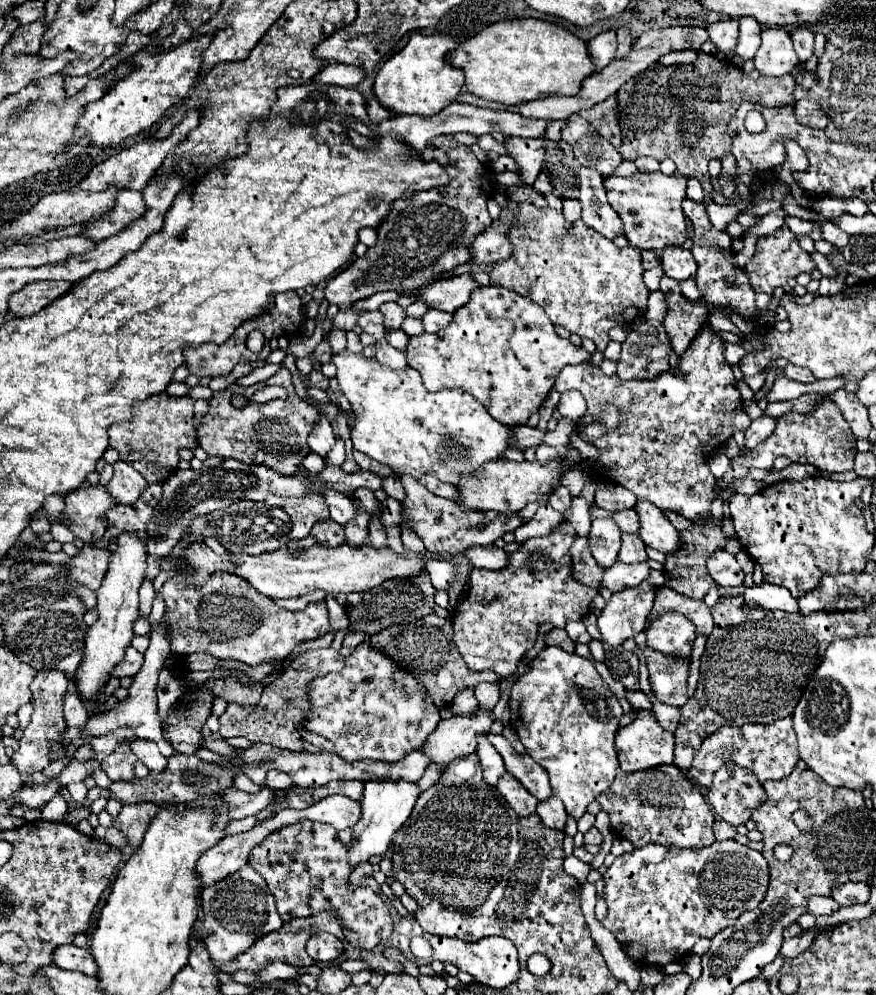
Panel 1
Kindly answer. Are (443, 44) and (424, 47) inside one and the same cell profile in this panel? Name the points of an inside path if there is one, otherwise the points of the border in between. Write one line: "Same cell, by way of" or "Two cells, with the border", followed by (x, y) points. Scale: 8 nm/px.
Same cell, by way of (432, 42)

